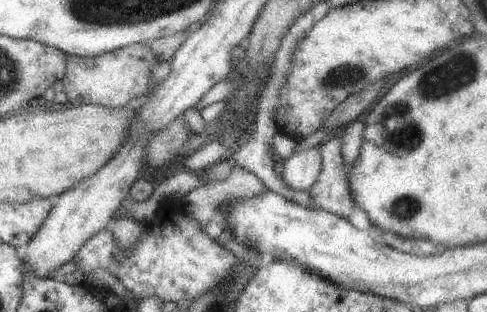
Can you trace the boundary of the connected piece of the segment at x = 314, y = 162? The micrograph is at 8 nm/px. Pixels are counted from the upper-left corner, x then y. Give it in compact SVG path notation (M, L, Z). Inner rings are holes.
M319 145L293 153L282 161L281 180L287 188L303 192L309 190L317 178L321 166Z

